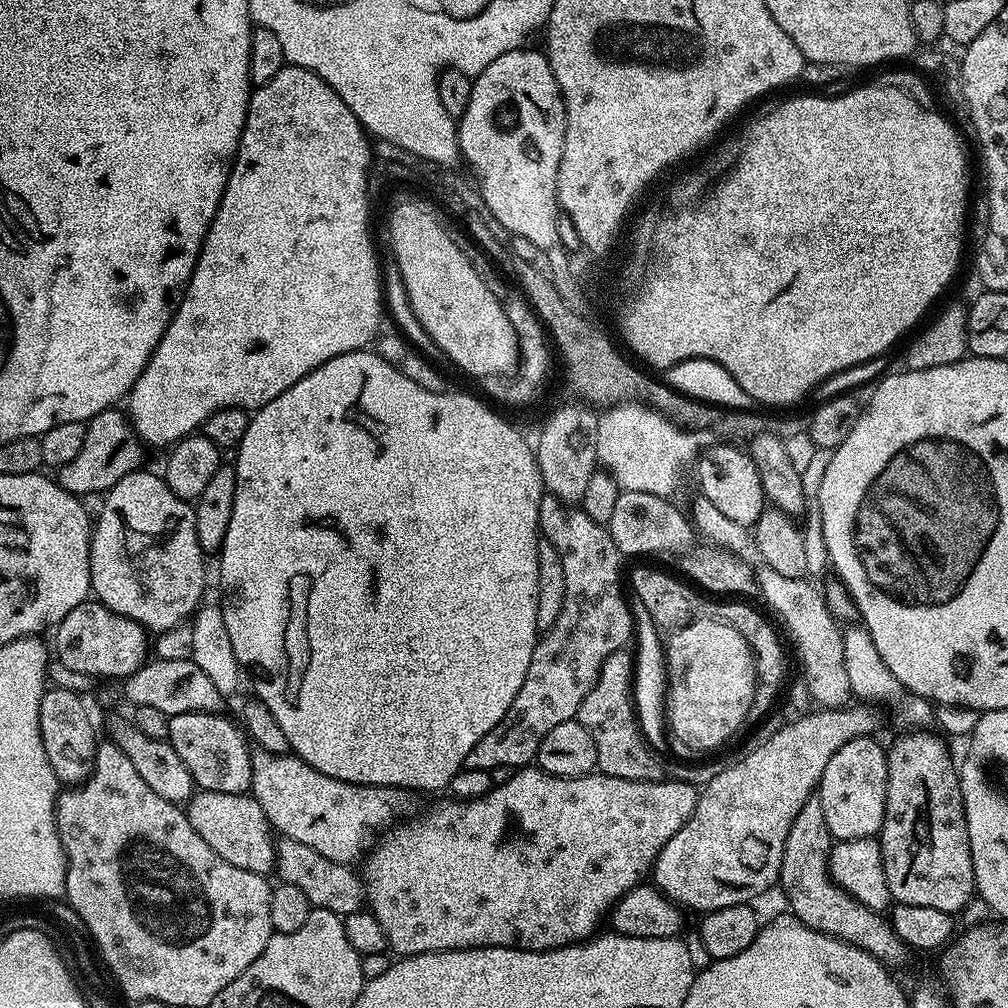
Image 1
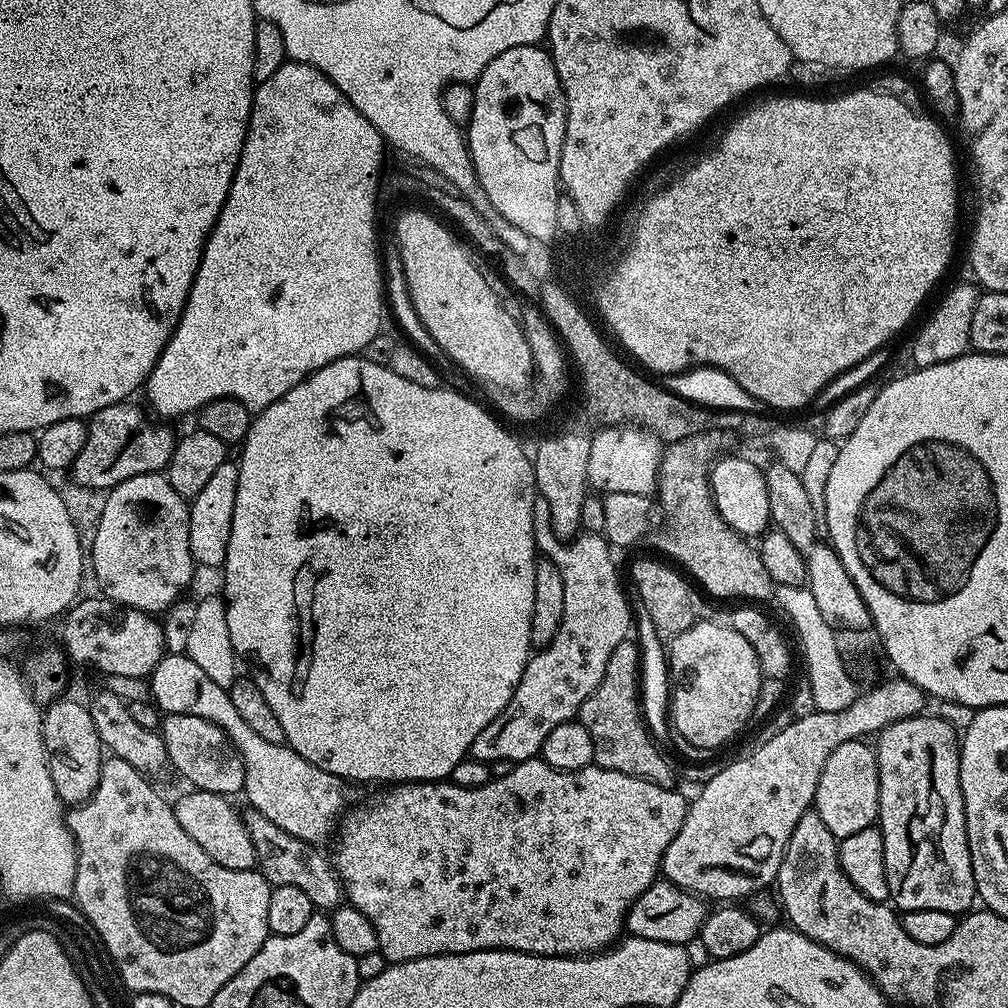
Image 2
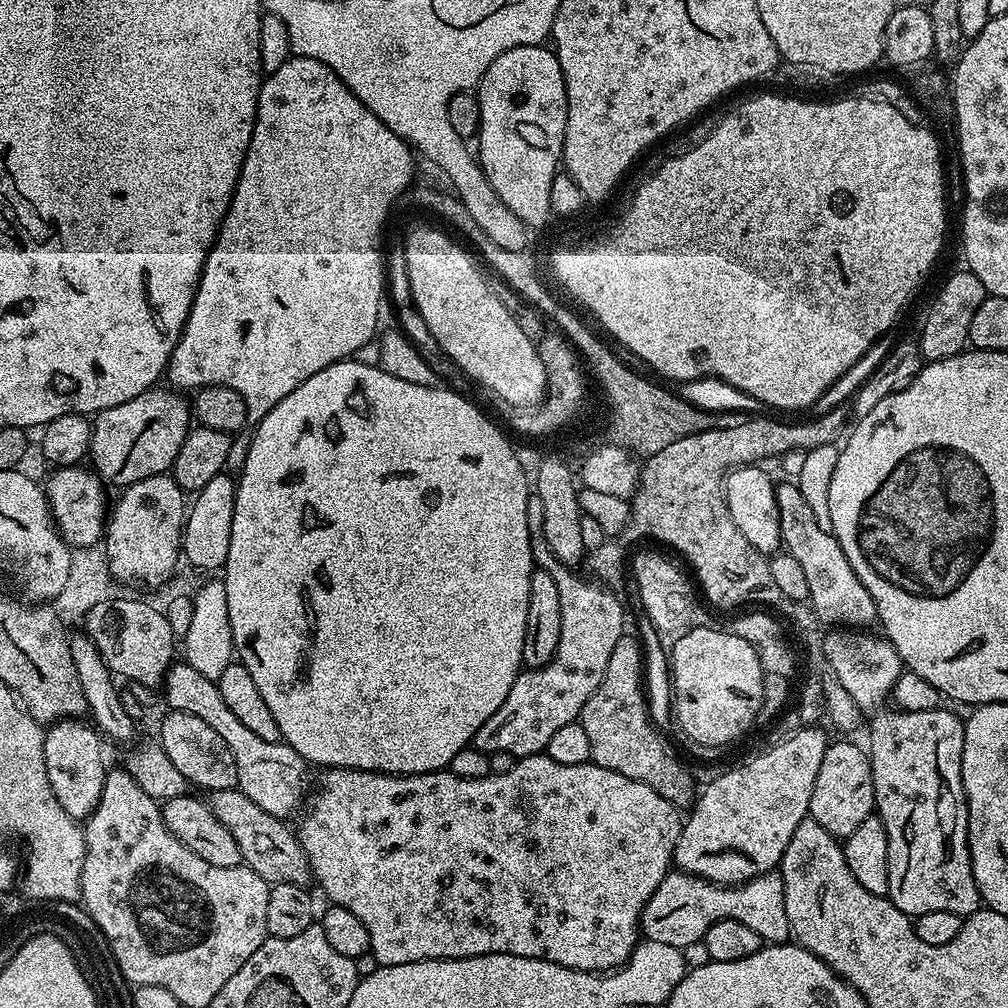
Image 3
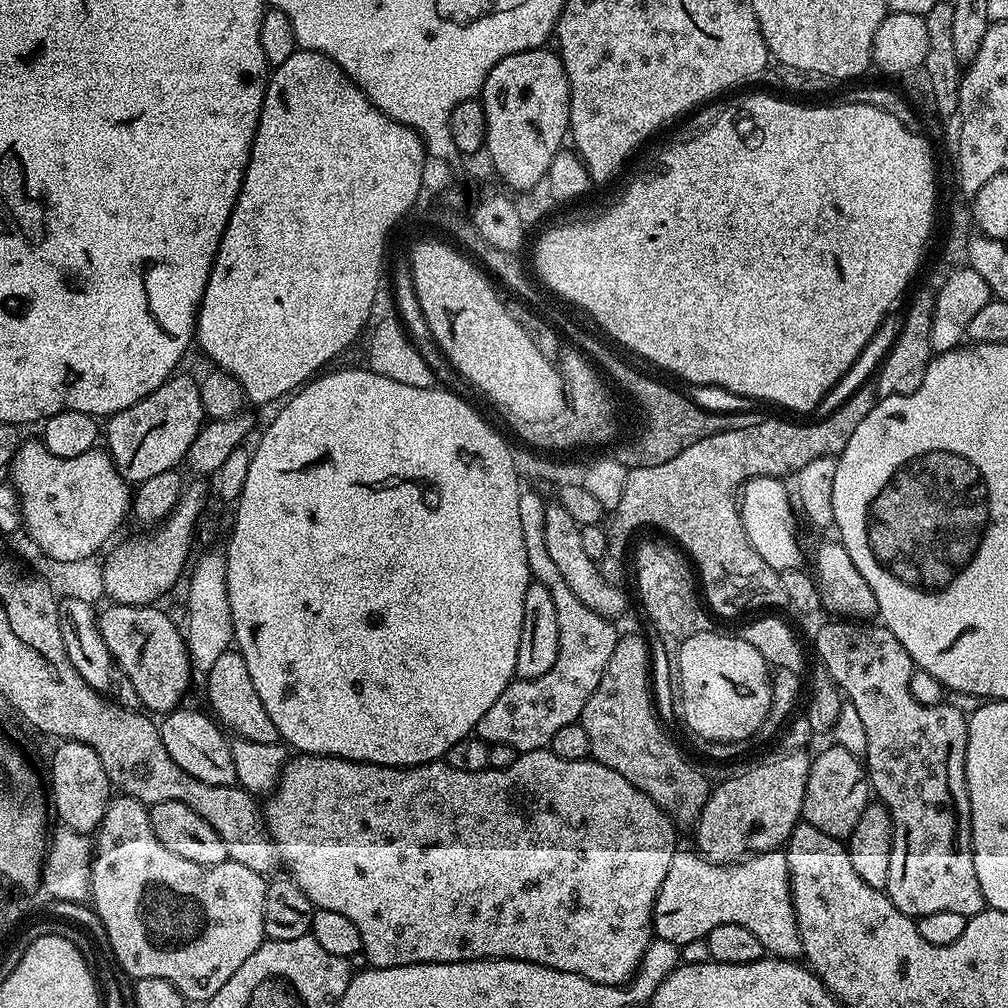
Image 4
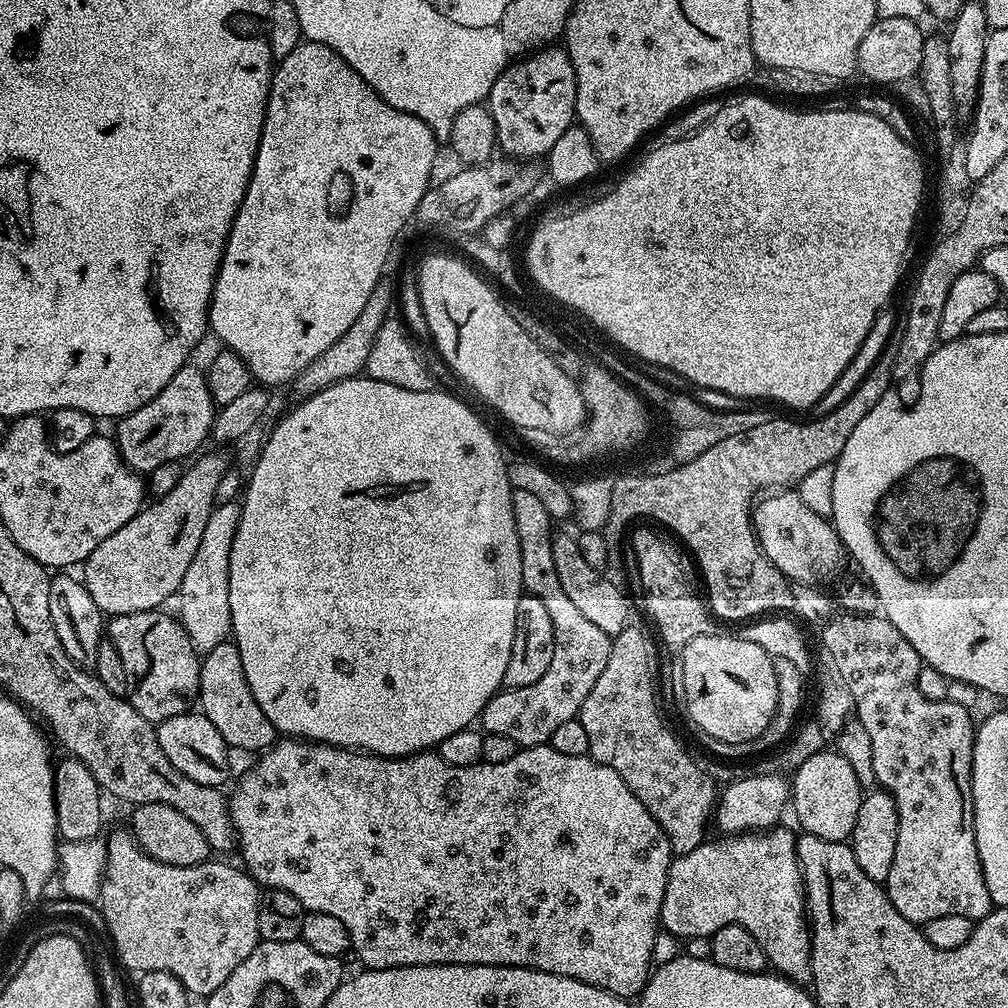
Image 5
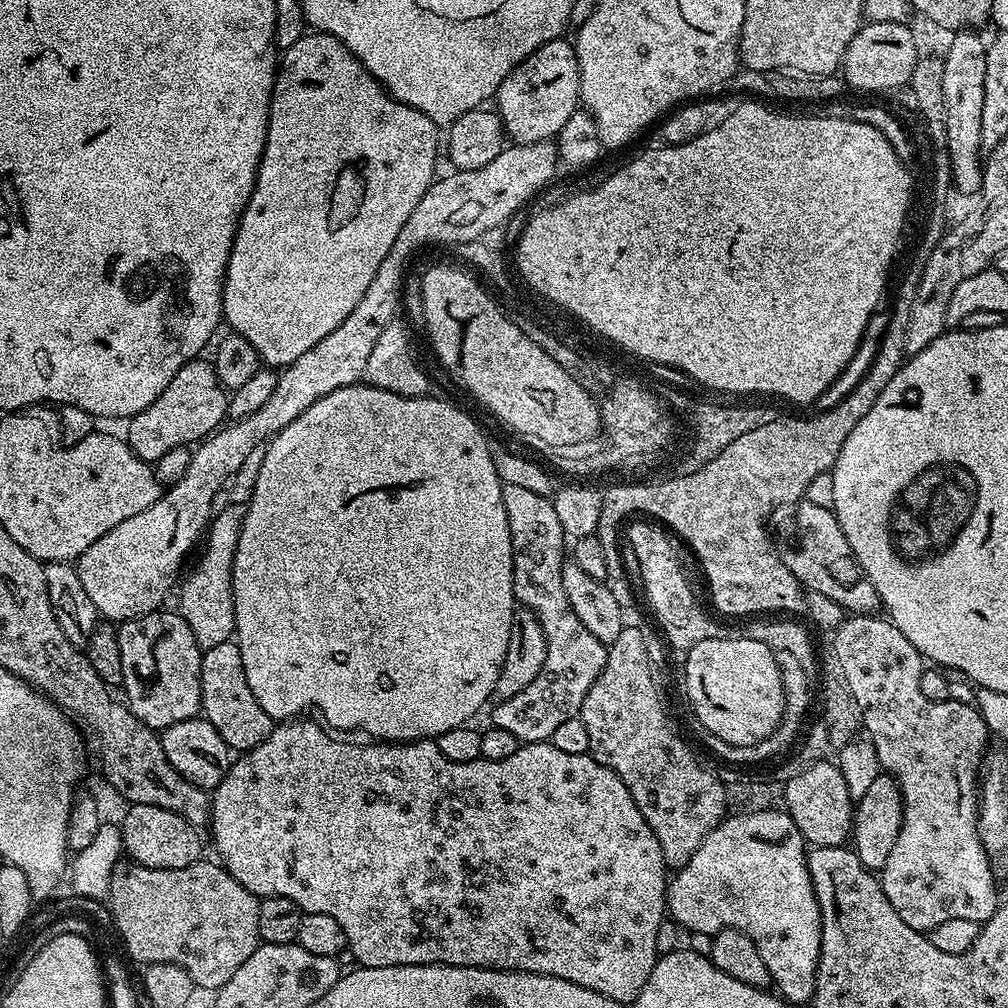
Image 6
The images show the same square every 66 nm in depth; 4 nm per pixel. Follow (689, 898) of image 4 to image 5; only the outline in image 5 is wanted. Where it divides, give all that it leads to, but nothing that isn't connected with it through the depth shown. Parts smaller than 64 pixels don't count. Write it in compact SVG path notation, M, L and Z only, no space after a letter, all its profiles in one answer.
M777 826L769 830L762 830L758 833L741 833L734 834L724 838L724 842L718 840L699 844L694 850L690 850L686 854L676 856L673 859L668 877L666 878L666 894L662 898L662 910L660 911L660 926L665 932L677 938L687 938L690 936L710 936L714 935L718 930L722 930L722 926L742 926L742 930L750 930L750 934L754 934L754 938L758 941L758 946L762 946L762 950L766 954L769 965L779 975L785 976L788 980L794 980L797 984L804 986L811 981L812 978L812 933L810 931L810 921L806 915L806 901L804 899L804 875L800 873L800 863L796 857L796 838L797 833L787 832L784 826Z

